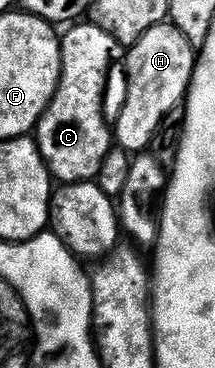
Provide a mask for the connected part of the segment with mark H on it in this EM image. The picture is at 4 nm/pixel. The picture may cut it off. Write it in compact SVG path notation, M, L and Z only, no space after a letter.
M167 21L148 29L125 55L126 100L118 115L118 127L116 123L116 143L127 153L142 153L155 142L164 117L185 100L194 76L196 49L180 29Z

